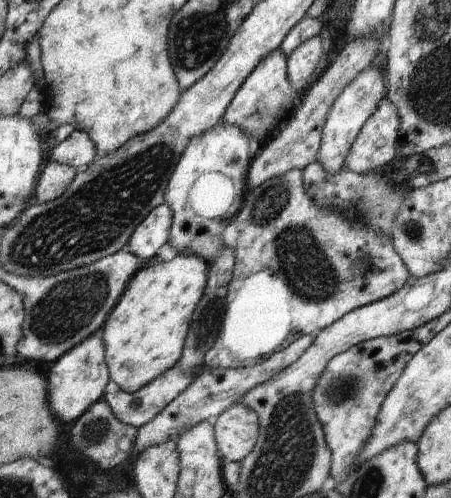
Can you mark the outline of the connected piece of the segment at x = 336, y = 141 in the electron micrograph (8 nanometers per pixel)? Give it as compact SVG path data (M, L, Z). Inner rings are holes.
M373 62L362 73L358 73L358 77L341 91L334 105L331 105L321 137L318 160L330 175L339 174L346 169L345 159L350 148L354 145L368 118L376 113L380 101L386 96L387 89L384 87L380 66L380 64Z

